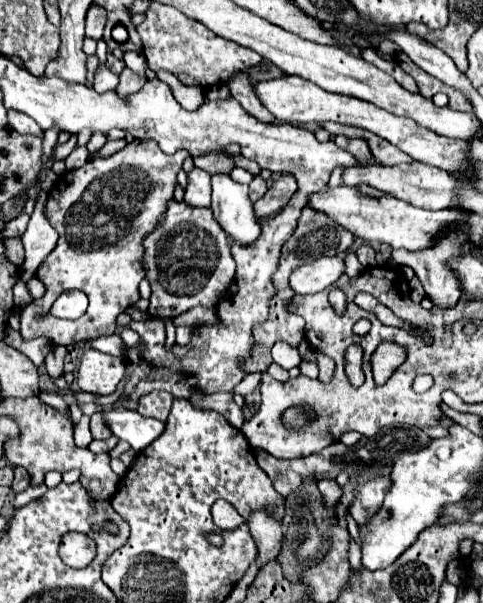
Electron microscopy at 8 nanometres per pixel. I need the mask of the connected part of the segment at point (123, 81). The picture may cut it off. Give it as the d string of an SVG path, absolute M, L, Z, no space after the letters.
M124 67L124 71L120 73L120 83L118 83L118 93L120 95L130 95L142 89L142 85L146 83L146 79L142 75L136 75L132 69Z

